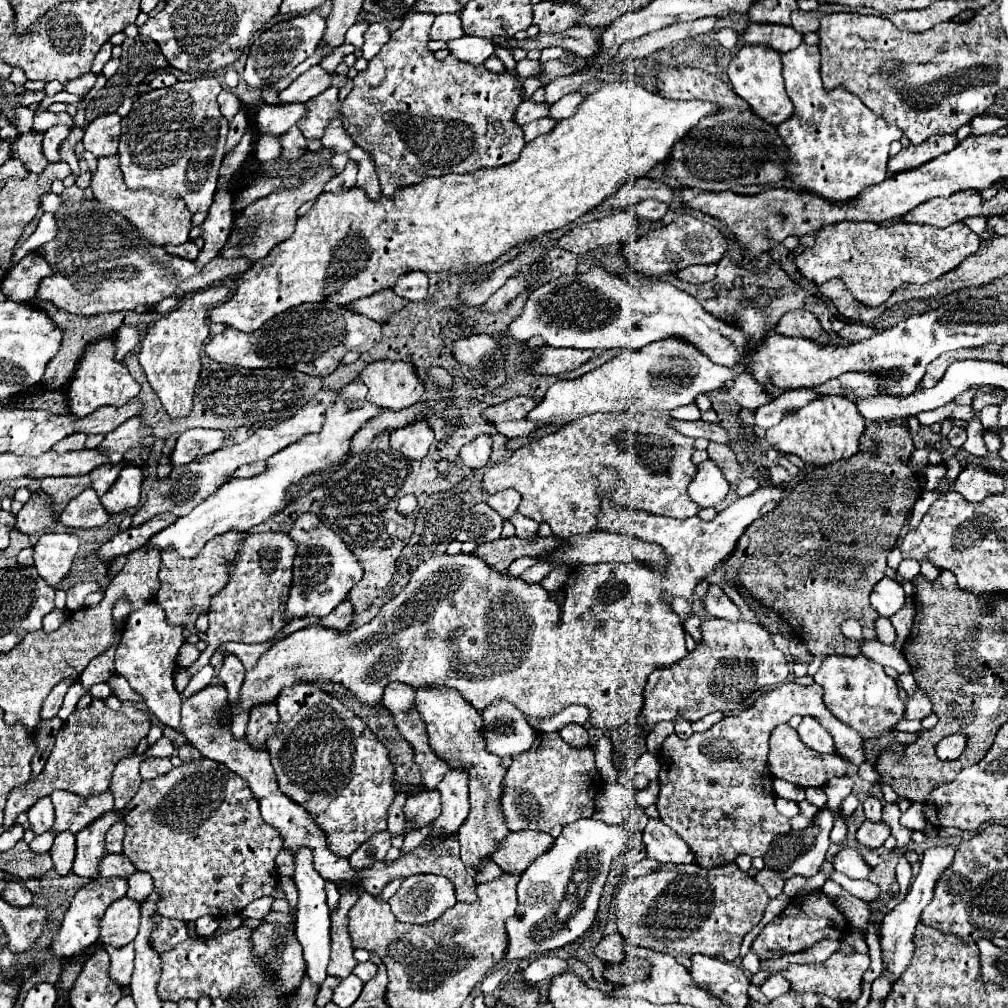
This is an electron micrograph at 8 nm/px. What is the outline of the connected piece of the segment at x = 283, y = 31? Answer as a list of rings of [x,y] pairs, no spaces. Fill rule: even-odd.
[[[318,13],[298,15],[294,19],[280,21],[280,23],[272,25],[250,47],[248,61],[244,67],[244,81],[250,87],[264,87],[264,85],[272,85],[278,79],[286,77],[288,73],[292,73],[292,69],[298,63],[302,63],[304,59],[308,59],[314,53],[316,45],[320,43],[320,39],[324,35],[324,29],[326,29],[326,19],[320,17]]]

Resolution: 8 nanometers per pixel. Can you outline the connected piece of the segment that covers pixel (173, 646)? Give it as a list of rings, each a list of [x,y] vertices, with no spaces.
[[[150,601],[128,617],[122,641],[114,655],[116,673],[122,675],[138,695],[144,697],[148,709],[160,719],[160,723],[174,729],[180,729],[182,699],[174,688],[174,672],[178,650],[183,643],[184,629],[180,625],[168,623],[160,603]]]

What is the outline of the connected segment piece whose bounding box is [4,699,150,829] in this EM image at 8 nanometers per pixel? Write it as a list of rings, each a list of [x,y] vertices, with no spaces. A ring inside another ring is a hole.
[[[94,699],[88,709],[72,713],[58,731],[56,745],[42,773],[24,785],[18,785],[8,795],[4,809],[4,829],[10,829],[20,813],[28,811],[40,797],[46,797],[56,789],[66,789],[78,795],[94,795],[106,791],[116,763],[138,747],[140,739],[148,733],[148,729],[150,729],[148,713],[134,705],[122,707],[120,711],[112,711],[104,705],[102,699]]]

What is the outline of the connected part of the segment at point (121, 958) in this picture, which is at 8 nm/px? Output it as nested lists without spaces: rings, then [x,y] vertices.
[[[128,943],[124,945],[122,949],[116,949],[116,947],[104,947],[104,951],[110,953],[110,977],[126,987],[130,983],[130,977],[132,977],[132,971],[134,971],[134,945]]]

